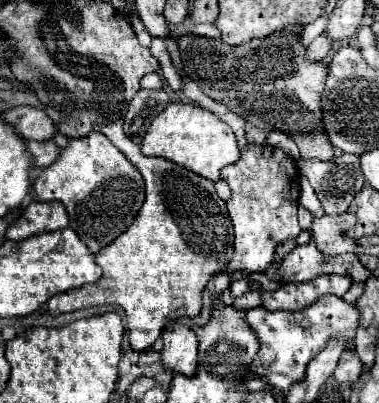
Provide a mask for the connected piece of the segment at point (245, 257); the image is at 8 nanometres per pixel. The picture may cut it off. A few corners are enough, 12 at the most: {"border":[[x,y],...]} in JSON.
{"border":[[248,144],[222,168],[230,270],[266,272],[298,238],[296,160]]}

